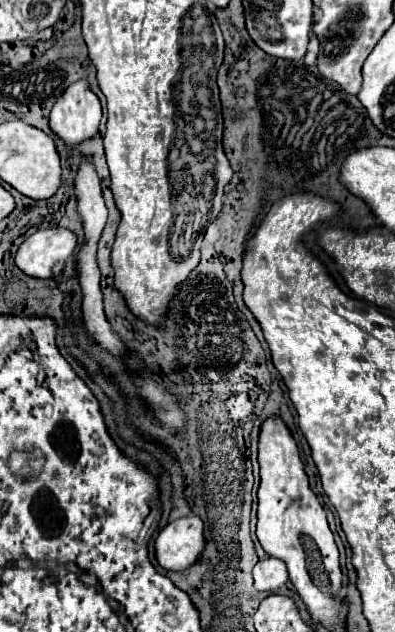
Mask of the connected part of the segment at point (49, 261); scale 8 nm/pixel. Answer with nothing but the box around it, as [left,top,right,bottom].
[16,228,78,278]

